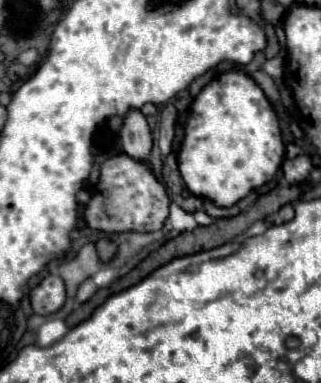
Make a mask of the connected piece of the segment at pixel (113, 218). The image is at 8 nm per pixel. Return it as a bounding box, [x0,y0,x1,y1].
[86,155,168,233]

